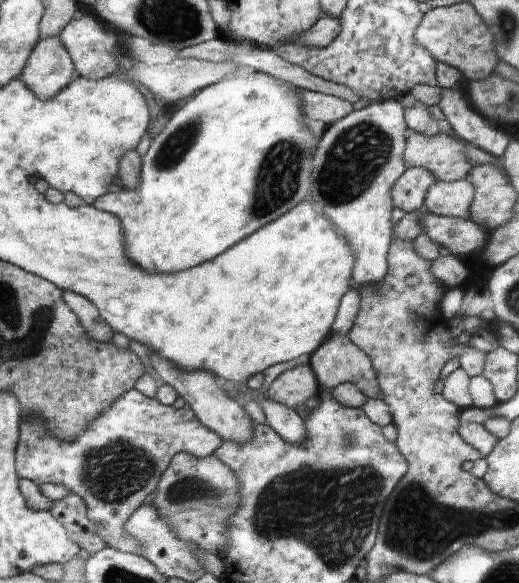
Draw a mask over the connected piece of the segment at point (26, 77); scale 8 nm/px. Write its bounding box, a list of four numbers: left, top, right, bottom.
[20,35,77,99]

